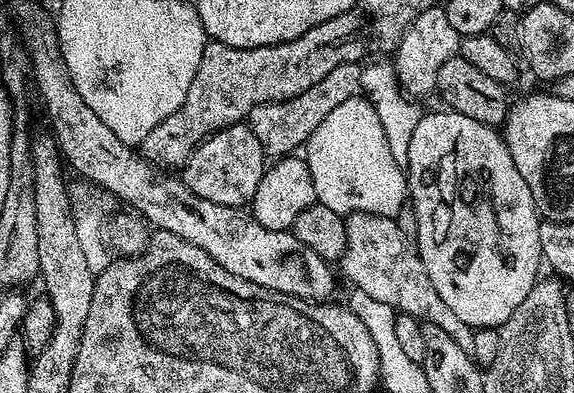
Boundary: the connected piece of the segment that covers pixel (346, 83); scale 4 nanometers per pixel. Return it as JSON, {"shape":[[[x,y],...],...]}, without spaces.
{"shape":[[[358,63],[341,65],[329,72],[320,84],[297,97],[281,102],[266,102],[253,108],[247,119],[248,131],[258,138],[266,157],[278,160],[296,153],[298,147],[304,147],[309,136],[318,125],[337,108],[342,101],[353,99],[361,94],[362,67]]]}

